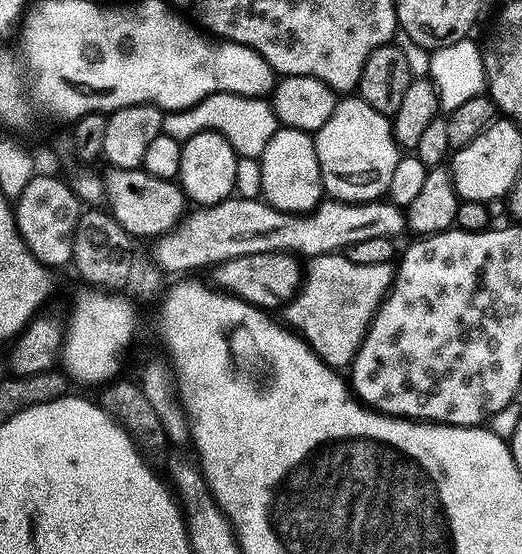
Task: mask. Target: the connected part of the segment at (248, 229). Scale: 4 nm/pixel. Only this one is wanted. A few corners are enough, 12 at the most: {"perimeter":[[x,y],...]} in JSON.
{"perimeter":[[258,200],[201,211],[216,242],[204,260],[236,260],[236,242],[290,234],[308,258],[407,231],[393,202],[323,202],[309,214]]}

